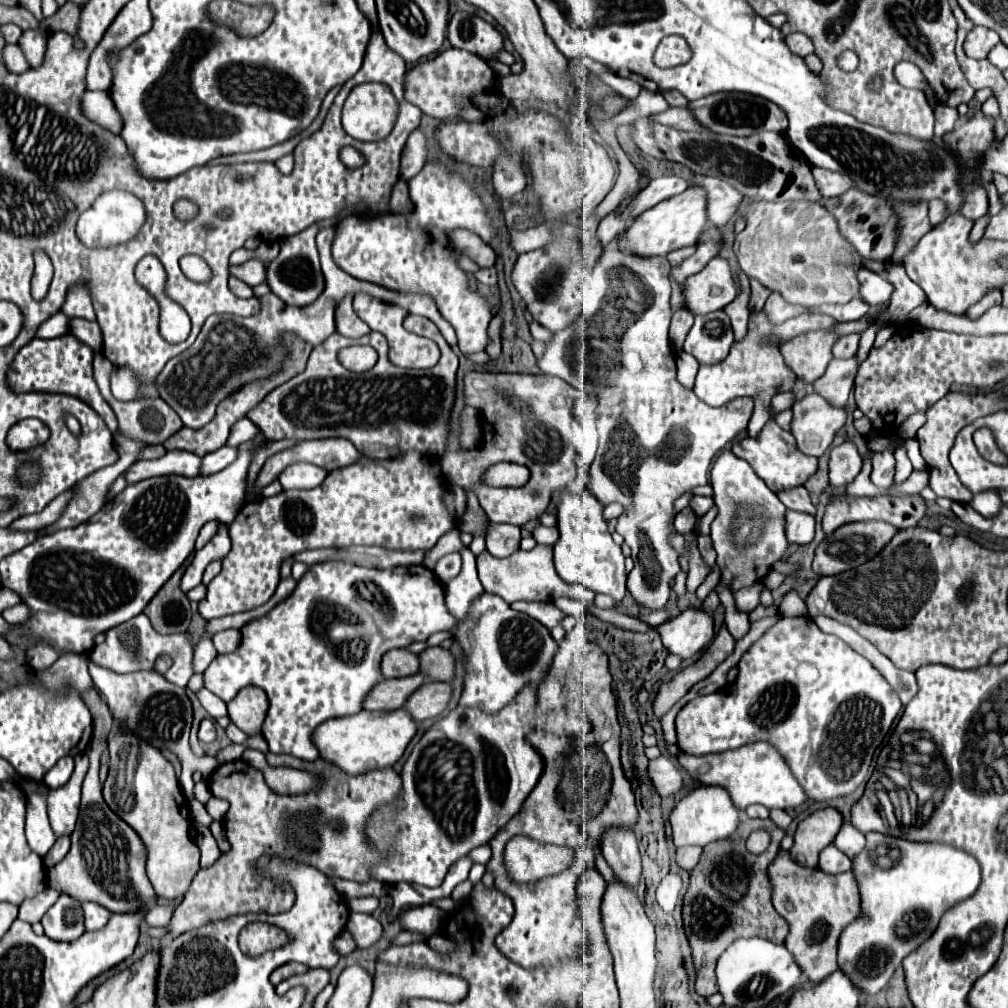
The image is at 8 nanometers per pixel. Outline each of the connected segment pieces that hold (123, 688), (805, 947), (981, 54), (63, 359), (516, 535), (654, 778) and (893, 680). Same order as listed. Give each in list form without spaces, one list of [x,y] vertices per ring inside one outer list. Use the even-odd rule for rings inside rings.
[[[90,662],[90,676],[94,686],[104,694],[108,708],[114,716],[118,732],[134,732],[138,738],[146,740],[158,750],[170,750],[182,762],[182,792],[192,798],[192,774],[210,774],[216,766],[216,758],[198,758],[188,744],[188,734],[192,726],[192,706],[184,688],[178,688],[164,680],[158,672],[132,672],[132,674],[114,674],[106,668],[100,668]]]
[[[778,850],[778,856],[768,866],[768,878],[772,884],[772,904],[790,926],[784,946],[792,952],[810,982],[822,982],[828,974],[838,970],[836,950],[840,932],[860,916],[860,894],[852,872],[836,876],[824,874],[818,868],[792,862],[786,850]]]
[[[974,26],[974,30],[970,30],[966,36],[964,52],[966,52],[966,56],[970,56],[974,60],[988,60],[988,54],[996,44],[998,44],[998,34],[994,34],[994,30]]]
[[[74,336],[30,340],[30,344],[20,348],[18,356],[14,356],[6,374],[6,382],[14,392],[52,392],[52,394],[68,394],[80,398],[106,420],[110,432],[118,430],[118,420],[110,404],[102,398],[96,380],[92,376],[92,348]]]
[[[488,524],[486,550],[498,558],[506,558],[520,548],[520,528],[514,524]]]
[[[666,756],[650,760],[648,772],[650,772],[650,782],[654,784],[658,796],[672,796],[682,788],[680,770]]]
[[[816,616],[814,622],[818,624],[818,628],[826,634],[834,634],[838,638],[842,638],[846,644],[850,644],[856,652],[860,652],[862,656],[866,656],[872,666],[888,680],[888,684],[898,692],[902,704],[908,704],[912,698],[914,698],[914,692],[918,690],[916,686],[916,678],[912,672],[906,672],[906,670],[900,670],[896,668],[870,640],[862,638],[856,630],[852,630],[850,626],[846,624],[840,624],[828,616]]]

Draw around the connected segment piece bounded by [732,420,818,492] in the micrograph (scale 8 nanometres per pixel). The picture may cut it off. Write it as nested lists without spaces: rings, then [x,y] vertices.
[[[768,420],[762,428],[762,432],[754,438],[746,436],[744,440],[732,444],[732,452],[746,460],[752,470],[768,484],[770,490],[774,492],[780,492],[780,490],[788,490],[788,488],[794,488],[794,486],[802,486],[818,468],[818,458],[812,458],[812,456],[806,456],[802,454],[798,448],[796,448],[796,440],[790,432],[782,430],[774,420]]]

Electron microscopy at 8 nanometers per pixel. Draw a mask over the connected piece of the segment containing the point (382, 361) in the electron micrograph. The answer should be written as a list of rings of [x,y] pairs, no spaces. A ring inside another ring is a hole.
[[[409,314],[404,327],[417,335],[432,338],[442,356],[430,370],[402,370],[388,362],[386,338],[368,332],[362,338],[346,338],[332,334],[324,344],[312,350],[308,366],[302,374],[274,388],[260,404],[246,414],[268,440],[314,440],[314,438],[348,438],[360,454],[368,458],[398,458],[402,452],[418,450],[440,458],[446,448],[448,414],[454,402],[458,356],[446,344],[438,328],[422,318]],[[370,344],[378,352],[378,362],[370,372],[348,372],[336,358],[342,346]]]

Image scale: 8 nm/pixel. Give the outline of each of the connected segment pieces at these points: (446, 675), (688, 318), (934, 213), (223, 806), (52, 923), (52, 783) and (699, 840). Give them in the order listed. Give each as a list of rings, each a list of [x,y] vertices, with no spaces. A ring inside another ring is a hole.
[[[426,648],[418,654],[420,672],[438,682],[450,682],[454,676],[454,658],[448,650],[442,648]]]
[[[678,308],[672,316],[672,324],[670,324],[670,344],[676,352],[682,350],[682,344],[684,344],[684,338],[686,338],[686,332],[692,328],[692,322],[694,322],[694,314],[688,312],[686,308]]]
[[[930,200],[928,202],[930,210],[928,210],[928,218],[930,218],[930,224],[936,226],[938,222],[944,220],[944,202],[942,200]]]
[[[212,796],[212,798],[206,802],[206,810],[208,810],[208,814],[210,814],[214,820],[222,820],[222,816],[228,812],[228,802],[222,800],[222,798]]]
[[[60,894],[56,904],[44,914],[42,926],[46,936],[58,942],[70,942],[80,938],[84,932],[80,902],[66,894]]]
[[[64,756],[62,760],[58,760],[58,764],[44,776],[43,781],[50,788],[59,788],[64,786],[72,775],[74,768],[74,758],[72,756]]]
[[[698,786],[688,796],[684,796],[676,808],[670,812],[672,826],[672,842],[676,848],[680,846],[706,846],[714,840],[724,840],[730,836],[740,820],[740,812],[734,808],[728,792],[720,786]]]

